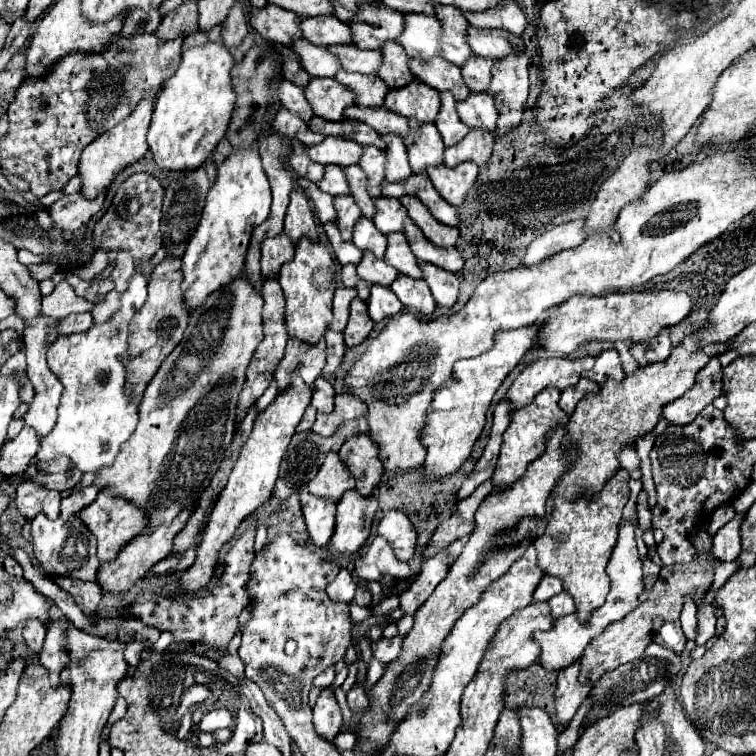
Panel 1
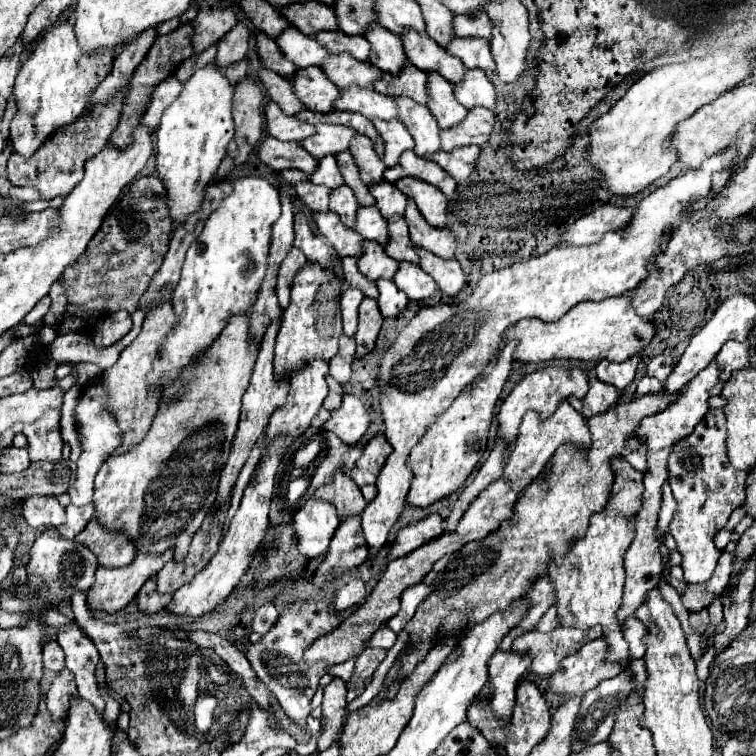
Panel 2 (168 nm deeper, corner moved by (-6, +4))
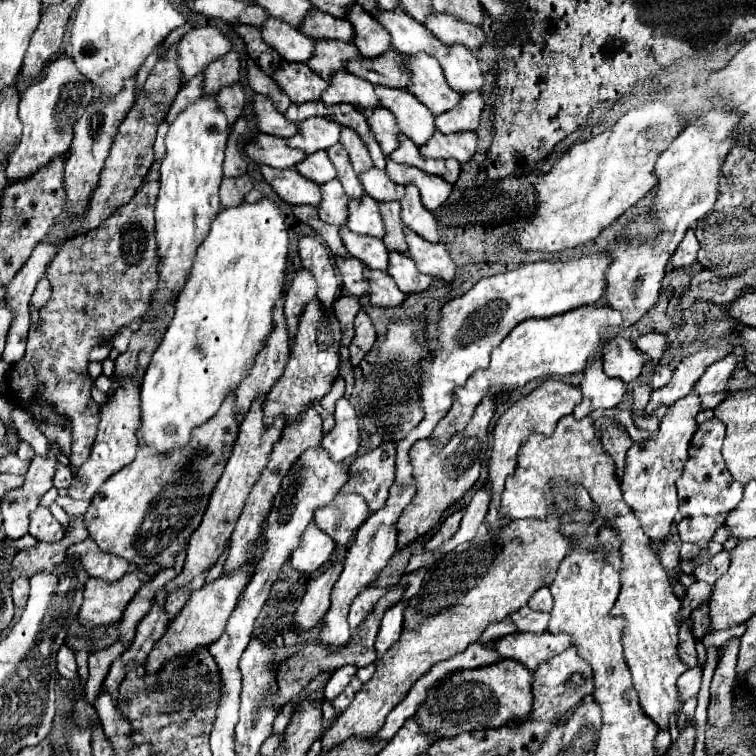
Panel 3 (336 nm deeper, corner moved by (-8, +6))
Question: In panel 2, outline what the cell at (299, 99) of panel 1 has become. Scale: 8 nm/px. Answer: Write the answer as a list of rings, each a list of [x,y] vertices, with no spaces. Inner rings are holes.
[[[261,70],[259,72],[259,80],[267,88],[271,100],[277,102],[285,114],[297,114],[297,112],[305,110],[305,104],[299,102],[297,94],[293,92],[293,86],[291,86],[289,78],[279,76],[273,70]]]

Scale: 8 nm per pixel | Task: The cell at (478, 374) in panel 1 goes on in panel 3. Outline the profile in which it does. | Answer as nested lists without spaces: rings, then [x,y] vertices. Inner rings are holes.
[[[485,398],[479,408],[475,410],[475,416],[467,424],[467,428],[459,434],[455,434],[449,444],[435,450],[435,444],[431,440],[419,440],[411,446],[409,458],[413,466],[413,480],[415,480],[415,496],[411,504],[403,510],[399,522],[397,522],[397,548],[409,546],[413,540],[425,536],[443,516],[443,512],[463,498],[467,490],[477,482],[481,472],[481,460],[487,452],[487,426],[493,416],[495,404],[491,398]]]

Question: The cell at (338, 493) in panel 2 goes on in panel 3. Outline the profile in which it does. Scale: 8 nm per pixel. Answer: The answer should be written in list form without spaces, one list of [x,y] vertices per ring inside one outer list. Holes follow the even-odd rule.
[[[339,494],[329,506],[315,510],[315,524],[319,530],[327,532],[335,544],[345,546],[367,516],[369,508],[361,496]]]

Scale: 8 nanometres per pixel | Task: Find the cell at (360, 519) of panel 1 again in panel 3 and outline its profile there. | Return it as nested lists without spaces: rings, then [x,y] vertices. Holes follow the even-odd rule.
[[[331,564],[329,570],[319,574],[309,582],[309,588],[293,612],[293,628],[297,630],[311,630],[315,624],[323,620],[323,616],[329,610],[331,604],[331,590],[335,586],[335,580],[339,580],[339,574],[343,570],[343,564]]]

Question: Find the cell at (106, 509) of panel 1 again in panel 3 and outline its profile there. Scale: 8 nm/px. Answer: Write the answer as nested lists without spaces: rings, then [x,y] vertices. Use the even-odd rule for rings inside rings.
[[[91,538],[71,546],[67,550],[67,556],[79,556],[79,560],[83,560],[83,566],[87,568],[87,574],[93,578],[119,580],[119,576],[125,576],[129,572],[127,560],[101,552]]]

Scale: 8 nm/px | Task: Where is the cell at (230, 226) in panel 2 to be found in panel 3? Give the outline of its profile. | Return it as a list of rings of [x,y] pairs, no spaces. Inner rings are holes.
[[[263,198],[257,204],[227,208],[215,218],[209,236],[197,250],[187,286],[175,304],[175,316],[159,348],[153,352],[141,384],[141,426],[137,432],[141,446],[151,446],[155,454],[185,448],[191,440],[191,430],[211,420],[223,400],[235,392],[239,380],[243,380],[251,364],[255,364],[259,348],[263,348],[263,344],[267,344],[267,336],[271,336],[271,328],[275,326],[273,312],[277,302],[283,298],[287,264],[287,228],[273,200]]]

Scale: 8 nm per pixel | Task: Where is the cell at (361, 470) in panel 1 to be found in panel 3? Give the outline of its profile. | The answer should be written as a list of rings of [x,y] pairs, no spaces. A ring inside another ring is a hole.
[[[383,442],[379,448],[359,456],[349,468],[349,480],[341,488],[343,494],[359,494],[369,506],[369,514],[383,508],[389,488],[395,480],[395,446]]]

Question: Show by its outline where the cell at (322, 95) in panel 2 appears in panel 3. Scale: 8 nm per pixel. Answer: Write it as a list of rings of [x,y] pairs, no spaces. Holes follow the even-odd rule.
[[[283,60],[283,68],[279,68],[279,72],[275,72],[273,80],[291,98],[291,102],[297,102],[297,104],[319,100],[323,88],[329,86],[307,64],[285,62],[285,60]]]

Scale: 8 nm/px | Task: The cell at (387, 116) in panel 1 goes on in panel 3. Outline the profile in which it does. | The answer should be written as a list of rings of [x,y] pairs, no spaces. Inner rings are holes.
[[[335,72],[335,76],[331,76],[329,86],[323,92],[321,100],[325,104],[339,104],[339,102],[361,104],[361,106],[379,104],[373,86],[351,72]]]

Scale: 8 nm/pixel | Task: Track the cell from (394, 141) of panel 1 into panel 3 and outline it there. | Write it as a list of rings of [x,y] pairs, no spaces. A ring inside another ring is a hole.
[[[373,108],[369,112],[365,112],[369,128],[375,136],[375,140],[379,142],[381,150],[385,154],[391,154],[397,146],[399,146],[399,128],[397,128],[397,120],[391,112],[387,112],[387,108]]]

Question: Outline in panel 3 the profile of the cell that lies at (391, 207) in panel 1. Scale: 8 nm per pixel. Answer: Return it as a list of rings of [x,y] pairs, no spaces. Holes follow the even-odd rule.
[[[371,168],[371,172],[363,172],[363,176],[359,176],[365,192],[375,198],[377,202],[389,202],[389,200],[401,200],[405,194],[405,188],[391,182],[385,170],[379,168]]]

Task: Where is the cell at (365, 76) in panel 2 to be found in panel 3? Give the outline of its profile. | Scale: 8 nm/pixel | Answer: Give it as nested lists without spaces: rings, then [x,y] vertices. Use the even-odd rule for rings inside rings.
[[[313,40],[313,44],[315,52],[311,60],[307,60],[307,66],[313,68],[323,80],[329,80],[337,70],[345,70],[345,62],[359,56],[355,44],[343,44],[339,40]]]

